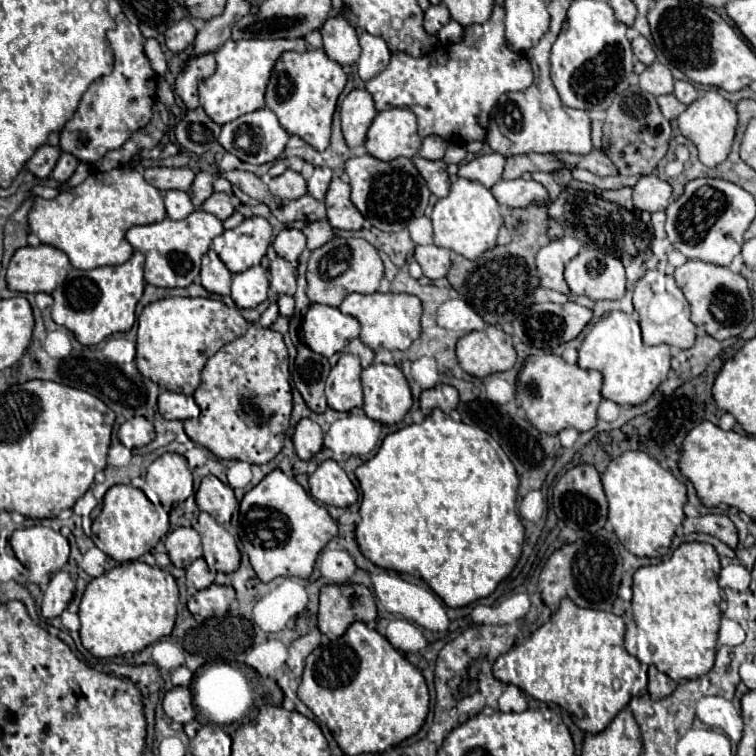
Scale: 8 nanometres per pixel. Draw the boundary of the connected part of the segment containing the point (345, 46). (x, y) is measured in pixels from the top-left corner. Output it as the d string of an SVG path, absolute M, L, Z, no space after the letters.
M331 17L319 29L323 35L325 53L341 65L353 65L359 59L361 47L357 29L345 17Z

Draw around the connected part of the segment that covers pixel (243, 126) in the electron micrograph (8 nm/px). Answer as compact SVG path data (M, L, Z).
M263 107L263 109L241 115L239 119L223 125L223 131L219 135L219 143L223 145L223 149L227 153L239 157L241 161L251 163L251 165L263 165L263 163L271 163L271 161L275 161L275 159L279 159L283 155L289 137L291 137L291 133L287 133L281 127L275 113L271 109L267 109L267 107Z

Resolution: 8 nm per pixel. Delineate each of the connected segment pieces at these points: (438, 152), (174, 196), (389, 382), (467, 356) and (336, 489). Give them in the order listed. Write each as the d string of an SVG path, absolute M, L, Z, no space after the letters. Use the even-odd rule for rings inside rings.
M429 135L429 137L423 139L423 145L421 145L421 149L419 149L419 155L421 155L423 159L433 159L433 161L435 161L435 159L443 159L445 149L447 149L445 139L441 139L441 137L437 137L437 135Z
M167 191L165 193L165 209L169 219L185 219L189 213L195 211L189 195L185 191Z
M373 363L363 369L361 381L365 395L363 411L369 419L383 425L395 425L411 409L411 389L397 365Z
M487 325L485 329L471 331L457 341L457 359L469 375L483 379L491 373L509 371L517 361L517 353L511 335L501 327Z
M323 461L313 475L309 475L309 493L335 507L349 507L359 499L355 485L349 481L347 473L335 461Z

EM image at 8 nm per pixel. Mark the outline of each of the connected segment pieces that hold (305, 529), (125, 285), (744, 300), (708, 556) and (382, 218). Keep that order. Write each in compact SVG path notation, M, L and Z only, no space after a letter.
M281 469L271 471L259 485L241 499L239 539L261 581L275 577L307 579L313 571L319 551L337 535L337 523L325 507L313 501L309 493Z
M135 251L127 263L117 267L97 267L91 271L73 269L67 281L51 293L53 321L69 329L81 345L97 345L113 333L125 333L135 323L135 305L143 295L143 263L145 255Z
M689 259L685 265L675 269L675 281L691 303L691 321L697 327L701 325L713 339L723 341L735 337L753 321L753 299L747 281L729 267Z
M681 543L675 551L673 551L673 557L669 557L667 561L661 561L657 565L649 565L649 567L641 567L635 571L633 575L633 597L631 600L631 607L633 607L633 617L635 617L635 625L629 625L627 627L627 633L625 633L625 649L637 657L641 663L645 665L655 665L659 671L663 671L665 675L669 675L673 681L681 681L681 679L697 679L701 675L705 675L711 667L713 667L713 661L715 661L715 653L717 653L717 631L719 631L719 621L721 621L721 587L717 583L719 579L719 555L717 551L713 549L713 545L709 543Z
M371 155L353 157L345 163L345 173L349 175L353 205L373 227L381 231L401 231L407 227L411 217L421 217L427 209L431 191L411 159L399 157L385 163Z

